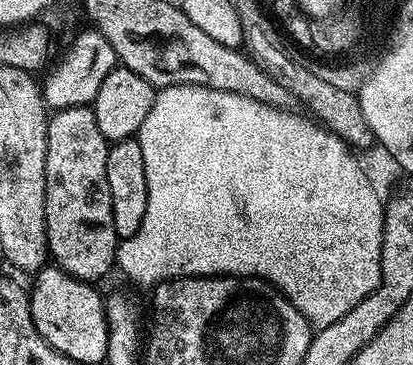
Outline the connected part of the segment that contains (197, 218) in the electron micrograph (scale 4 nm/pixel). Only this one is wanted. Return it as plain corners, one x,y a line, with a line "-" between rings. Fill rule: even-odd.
168,85
159,88
154,94
152,111
148,111
148,119
144,119
136,134
140,152
144,155
144,175
148,175
148,211
144,211
144,223
140,223
140,231
119,244
117,257
142,261
146,269
154,269
154,273
166,273
166,281
172,281
175,277
261,277
290,301
311,326
318,329
328,327
348,315
356,303
363,301
382,283
384,201
378,198
369,175
353,157
355,154
351,146
309,116
298,113
289,113
286,107
275,107
232,90
209,89
203,85
-
202,261
230,261
230,265
226,265
225,271
202,269

